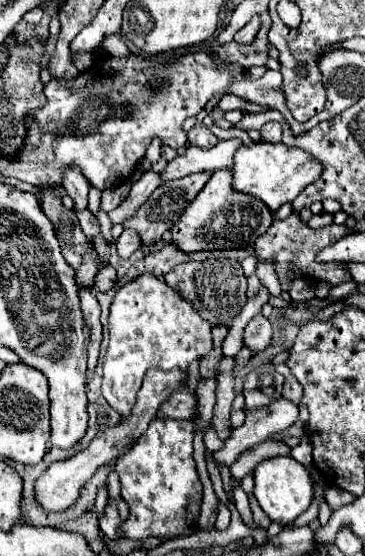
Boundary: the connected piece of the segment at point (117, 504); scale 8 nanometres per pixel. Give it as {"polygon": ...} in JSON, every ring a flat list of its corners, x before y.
{"polygon":[[109,498,107,506,103,510,103,516,99,518,99,528,103,530,103,534,109,540,119,540,117,538,117,526,121,526,127,512,129,510,121,498]]}

